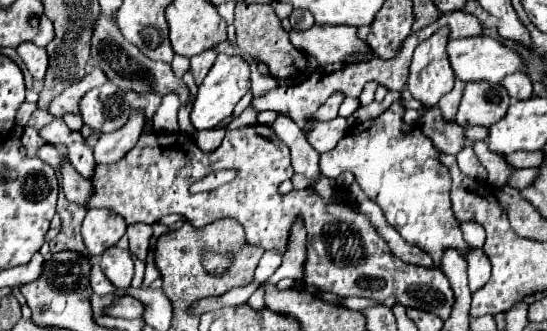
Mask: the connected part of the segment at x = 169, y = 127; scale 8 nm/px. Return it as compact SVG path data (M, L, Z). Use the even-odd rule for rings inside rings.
M168 93L162 97L162 103L154 115L154 131L156 133L178 133L178 113L180 101L176 93Z

